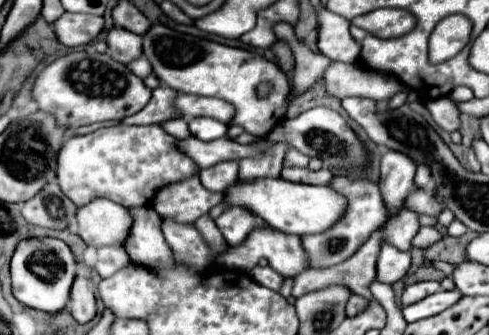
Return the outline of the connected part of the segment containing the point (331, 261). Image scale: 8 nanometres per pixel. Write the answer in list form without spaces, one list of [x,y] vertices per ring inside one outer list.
[[[337,174],[329,180],[327,186],[347,198],[347,208],[345,208],[345,214],[329,230],[325,230],[321,234],[301,236],[301,246],[309,256],[309,268],[329,268],[329,266],[345,262],[387,220],[387,212],[385,212],[381,194],[379,194],[379,186],[375,182],[371,182],[363,176],[349,176],[349,174],[341,176],[341,174]]]

